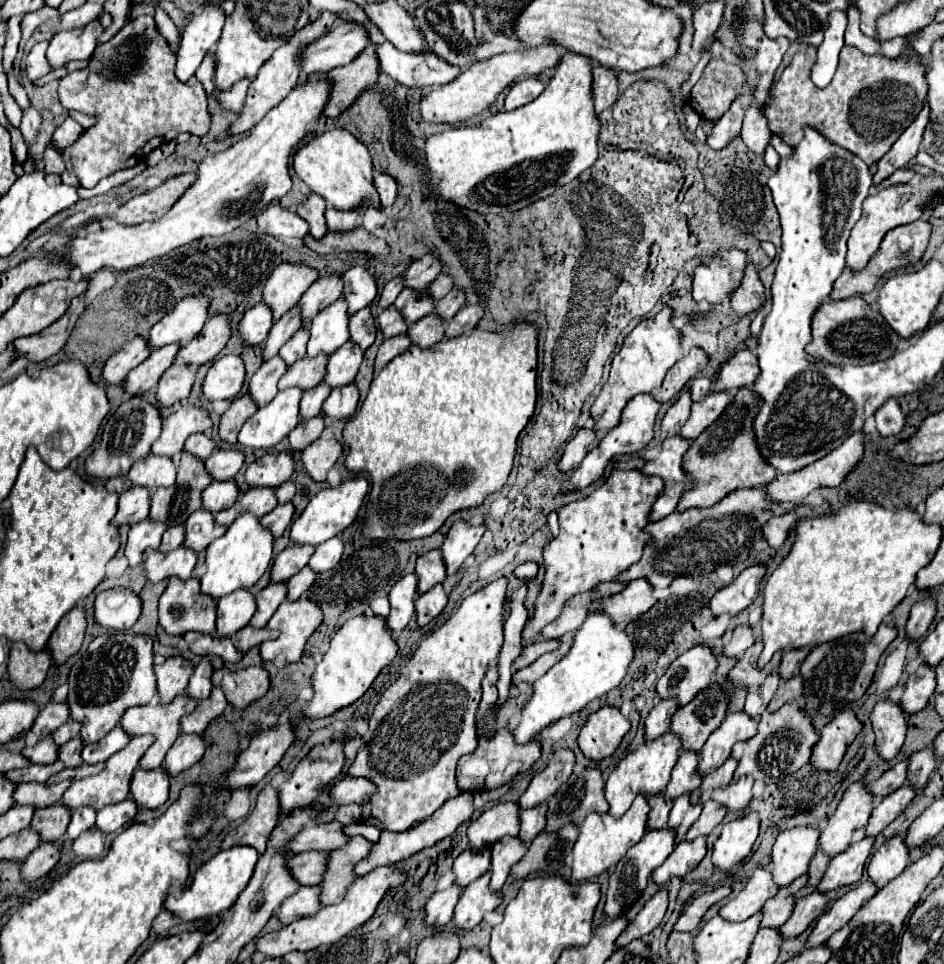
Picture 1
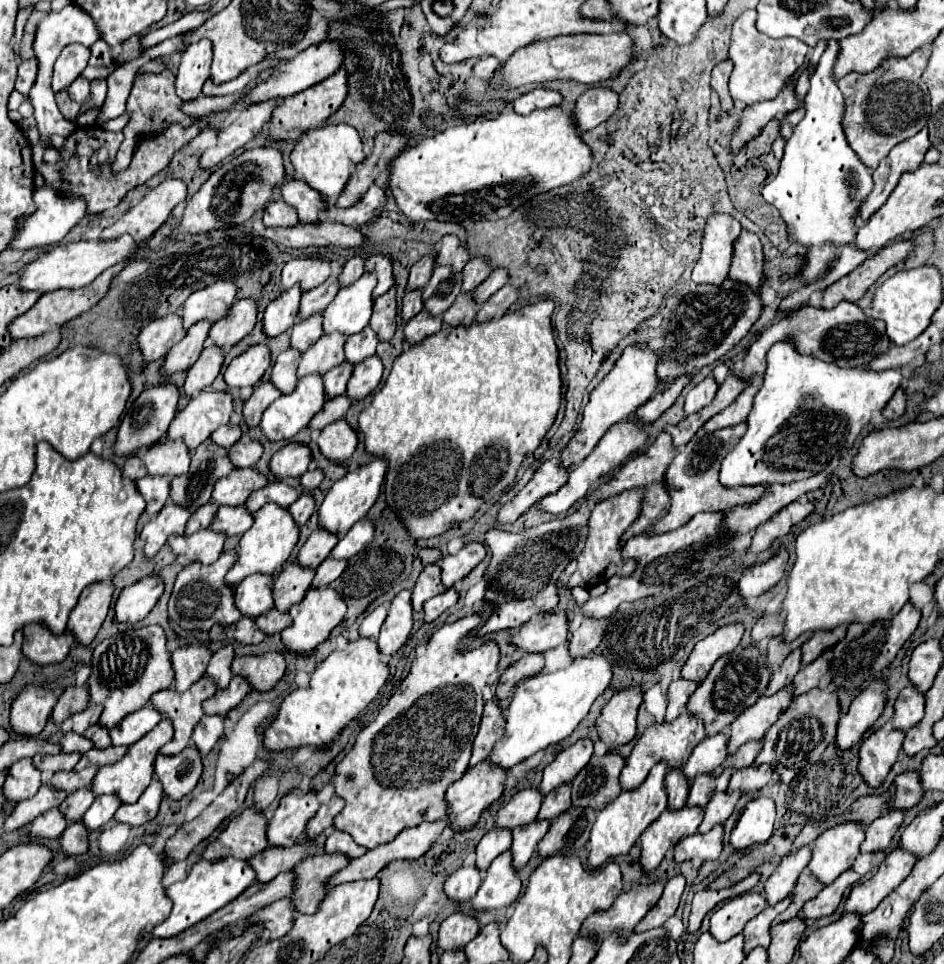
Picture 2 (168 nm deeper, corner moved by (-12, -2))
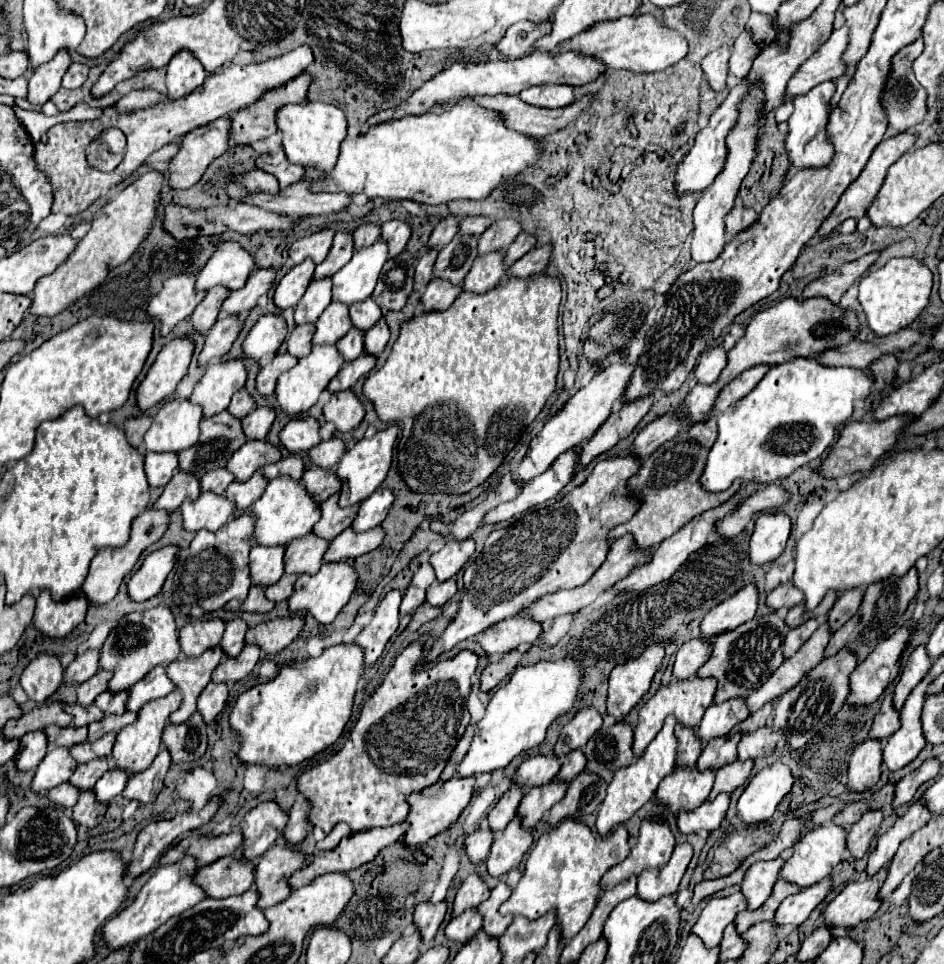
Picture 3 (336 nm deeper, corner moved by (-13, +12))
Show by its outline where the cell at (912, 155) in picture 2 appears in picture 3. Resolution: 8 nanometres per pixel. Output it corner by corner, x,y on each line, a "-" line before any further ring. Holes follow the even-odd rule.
902,132
902,134
896,134
896,136
884,138
884,140
874,148
874,152
872,152
872,156
870,156
870,160
868,160
868,164
866,164
864,172
862,172
862,174
852,182
852,186
848,188
848,192
844,192
844,196
840,198
840,204
834,208
832,216
828,216
828,220
822,224
822,228
818,230
818,236
820,236
820,238
824,238
826,234
834,232
834,230
836,230
836,226
838,226
838,224
842,224
846,218
856,218
856,220
858,220
858,218
862,218
862,216
866,214
866,210
870,208
870,204
874,202
876,194
880,192
880,188
882,188
882,184
884,184
884,176
886,176
888,168
898,160
898,156
902,156
904,152
908,152
910,148
914,148
916,140
918,140
918,132

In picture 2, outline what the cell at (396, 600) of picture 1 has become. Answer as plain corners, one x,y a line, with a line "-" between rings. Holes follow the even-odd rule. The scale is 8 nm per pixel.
403,590
393,598
391,608
387,612
387,618
381,626
381,634
377,638
379,652
383,656
389,656
389,654
397,652
407,642
411,628
413,628
411,592

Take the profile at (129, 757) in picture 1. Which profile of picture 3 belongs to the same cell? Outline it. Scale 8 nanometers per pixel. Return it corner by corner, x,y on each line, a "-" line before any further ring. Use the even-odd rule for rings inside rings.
170,692
168,696
164,696
162,700
154,700
150,704
146,704
140,712
138,712
138,720
126,728
122,728
116,736
116,744
112,748
112,762
116,770
124,770
128,774
136,774
136,772
144,772
144,768
148,768
156,754
160,752
160,736
162,730
166,728
166,722
170,718
172,712
176,712
176,708
180,706
180,692

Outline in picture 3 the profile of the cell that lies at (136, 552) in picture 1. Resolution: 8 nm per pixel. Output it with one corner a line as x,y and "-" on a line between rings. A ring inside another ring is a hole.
176,472
174,478
166,484
162,496
156,500
154,508
172,514
184,500
196,500
196,496
200,496
200,482
192,474

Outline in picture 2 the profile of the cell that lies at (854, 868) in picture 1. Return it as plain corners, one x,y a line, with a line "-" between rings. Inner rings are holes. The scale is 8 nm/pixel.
853,870
843,872
831,886
825,886
813,900
809,900
809,902
799,910
797,916
799,916
803,922
811,922
811,920
817,920
817,918
823,918
823,916
831,916
831,914
839,908
843,896
845,896
845,892
847,892
847,888
851,888
851,884
855,884
859,878
861,878
861,876
855,874

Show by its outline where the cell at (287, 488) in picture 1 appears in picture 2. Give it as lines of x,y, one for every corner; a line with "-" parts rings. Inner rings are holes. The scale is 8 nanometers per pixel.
307,470
307,472
301,476
301,486
303,486
305,492
311,492
311,490
315,490
315,488
321,484
323,478
325,478
325,474
323,474
321,470

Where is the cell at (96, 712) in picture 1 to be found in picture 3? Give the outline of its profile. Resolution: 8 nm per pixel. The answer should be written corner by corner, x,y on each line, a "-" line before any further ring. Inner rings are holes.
156,606
146,612
132,612
118,620
116,628
108,634
100,648
100,668
114,672
108,688
110,692
122,692
140,682
152,668
168,666
180,656
178,630
170,608

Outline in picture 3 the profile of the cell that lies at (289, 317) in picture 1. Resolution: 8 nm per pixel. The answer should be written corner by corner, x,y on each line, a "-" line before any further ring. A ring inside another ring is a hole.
336,232
334,236
334,244
330,248
328,258
316,266
314,278
320,280
320,276
334,276
344,264
348,264
348,260
352,258
354,252
354,244
352,244
352,234
342,234

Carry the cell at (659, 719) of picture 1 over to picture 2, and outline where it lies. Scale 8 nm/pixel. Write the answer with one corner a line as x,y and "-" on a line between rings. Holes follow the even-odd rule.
677,678
671,682
669,690
667,690
667,698
669,698
669,704
667,704
667,716
665,720
675,720
681,710
685,708
689,696
695,692
695,688
699,686
699,682
693,682
693,680
685,680
685,678

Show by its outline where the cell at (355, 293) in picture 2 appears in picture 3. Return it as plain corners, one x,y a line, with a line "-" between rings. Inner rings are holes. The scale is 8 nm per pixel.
384,240
354,252
352,260
332,276
332,300
352,306
372,296
386,260
388,246

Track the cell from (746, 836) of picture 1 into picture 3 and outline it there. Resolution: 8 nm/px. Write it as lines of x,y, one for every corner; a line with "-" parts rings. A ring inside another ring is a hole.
772,764
760,770
738,798
738,818
746,826
770,820
778,802
790,792
792,782
790,770
782,764

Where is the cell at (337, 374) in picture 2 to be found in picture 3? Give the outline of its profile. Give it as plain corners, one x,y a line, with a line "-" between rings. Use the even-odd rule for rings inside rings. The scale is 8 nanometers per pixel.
352,328
352,330
348,332
348,336
344,336
344,338
336,344
336,348
338,348
338,352
342,354
342,358
344,358
346,362
352,362
352,360
356,360
356,356
362,354
362,340
364,340
364,332

